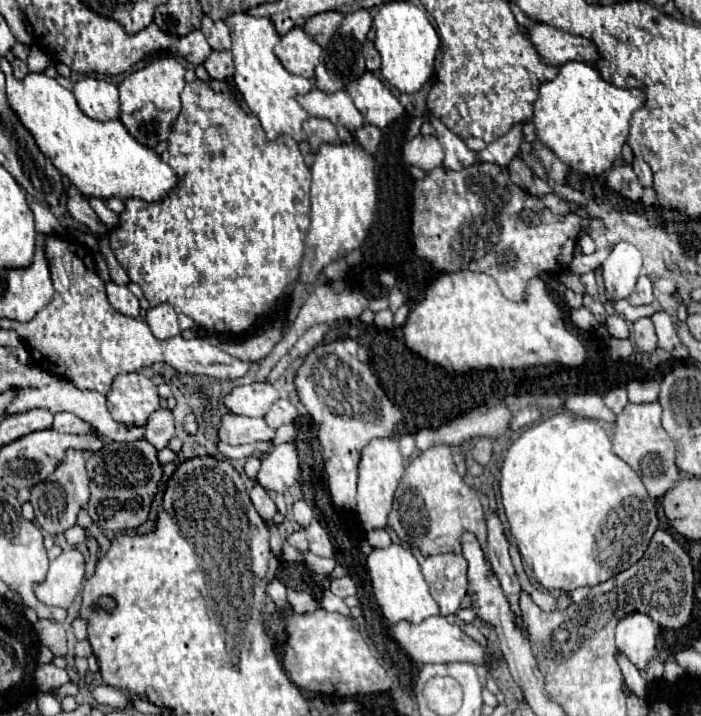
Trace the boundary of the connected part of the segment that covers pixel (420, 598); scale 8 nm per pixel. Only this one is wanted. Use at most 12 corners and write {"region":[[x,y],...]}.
{"region":[[410,547],[368,555],[390,625],[440,615]]}

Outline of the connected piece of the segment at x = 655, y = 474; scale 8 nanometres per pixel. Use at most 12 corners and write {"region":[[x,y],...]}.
{"region":[[628,403],[614,453],[652,499],[680,479],[660,403]]}

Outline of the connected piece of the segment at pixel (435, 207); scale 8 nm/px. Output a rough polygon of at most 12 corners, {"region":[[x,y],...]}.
{"region":[[506,167],[414,183],[414,251],[506,299],[570,267],[582,219]]}

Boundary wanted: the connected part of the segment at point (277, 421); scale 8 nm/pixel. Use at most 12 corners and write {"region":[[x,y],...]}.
{"region":[[288,399],[272,405],[264,419],[270,427],[290,423],[298,415]]}

